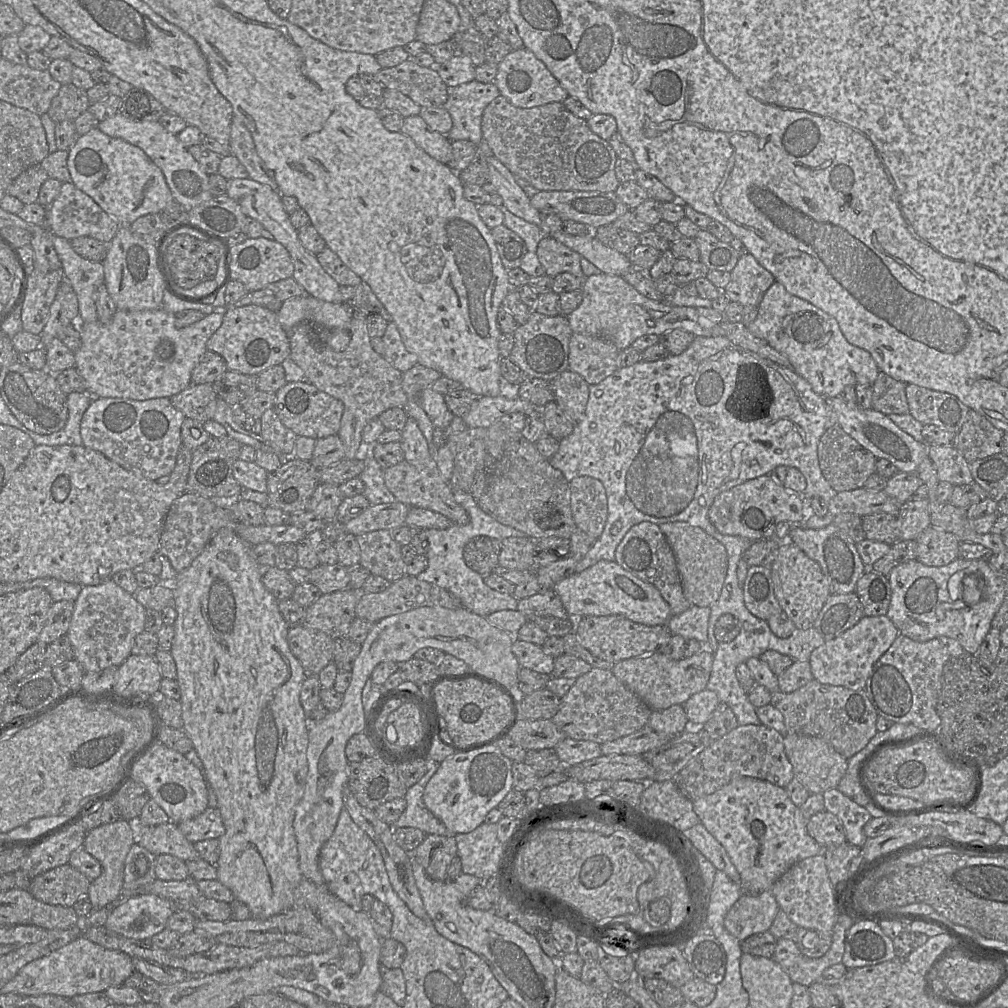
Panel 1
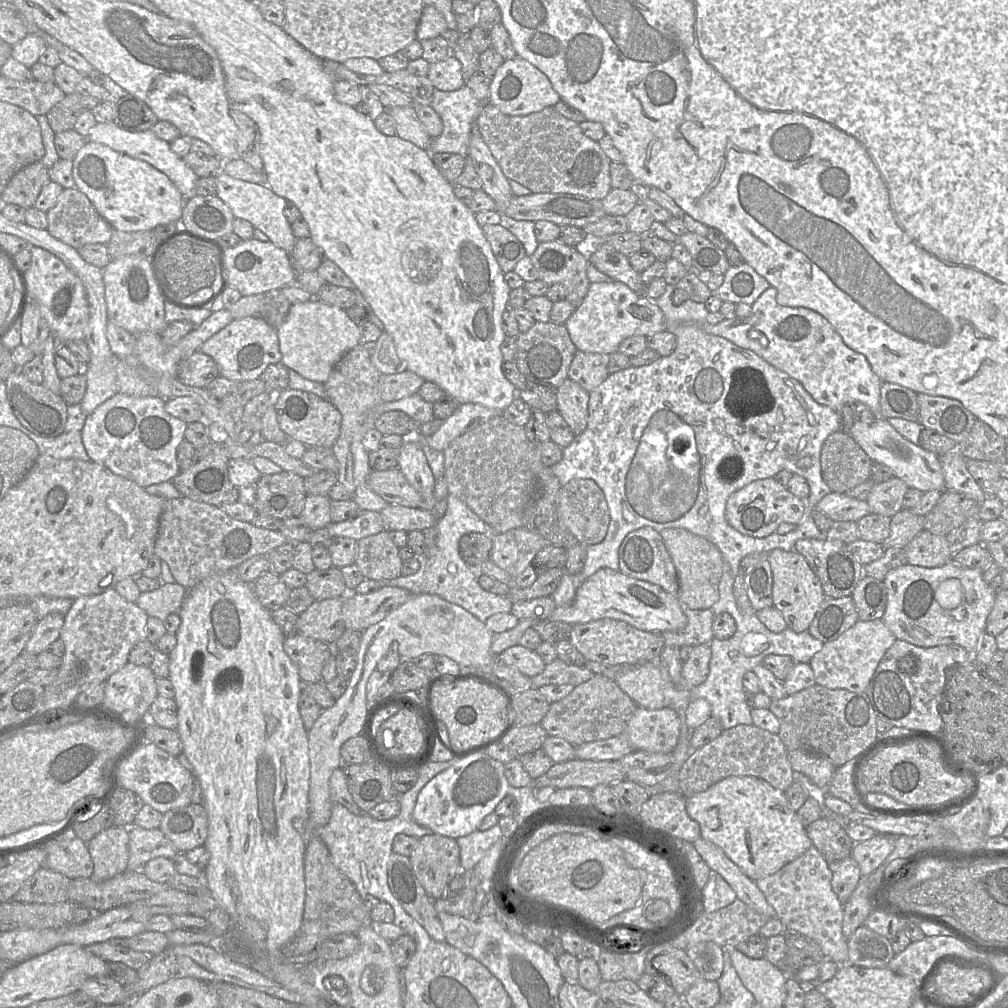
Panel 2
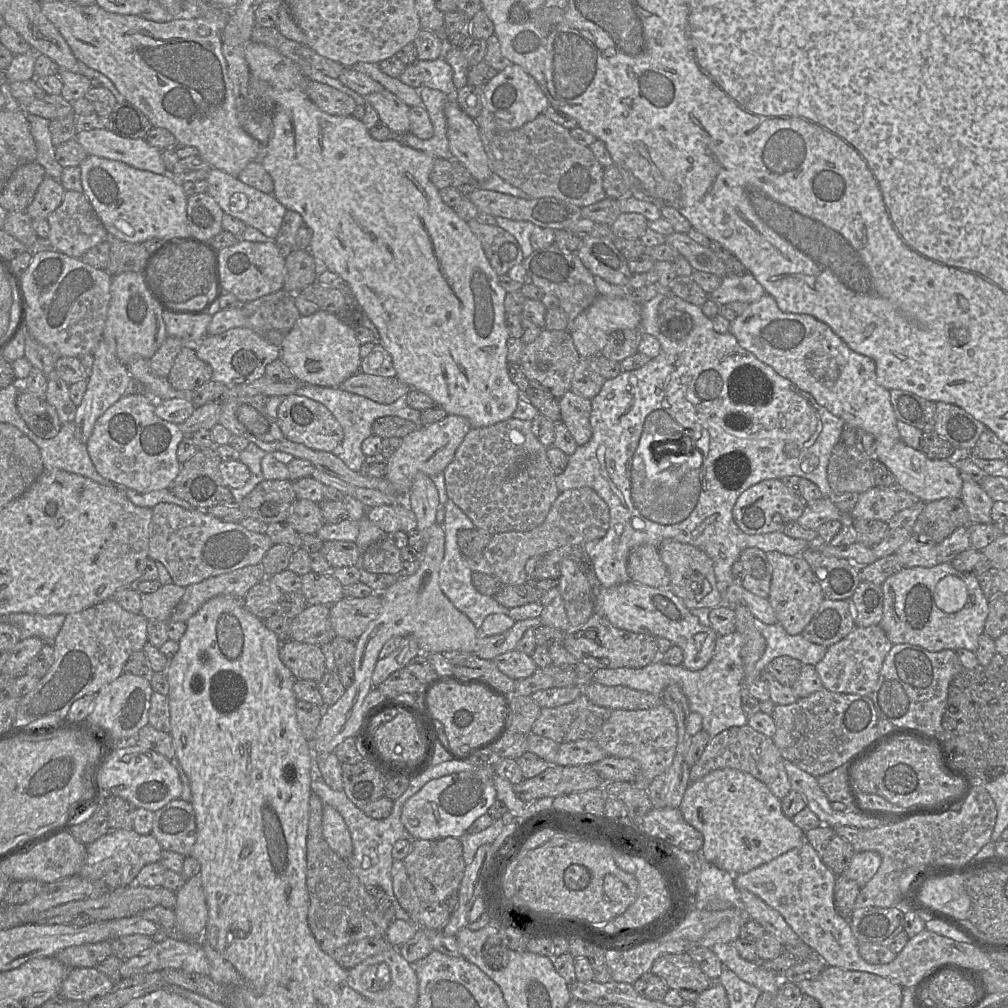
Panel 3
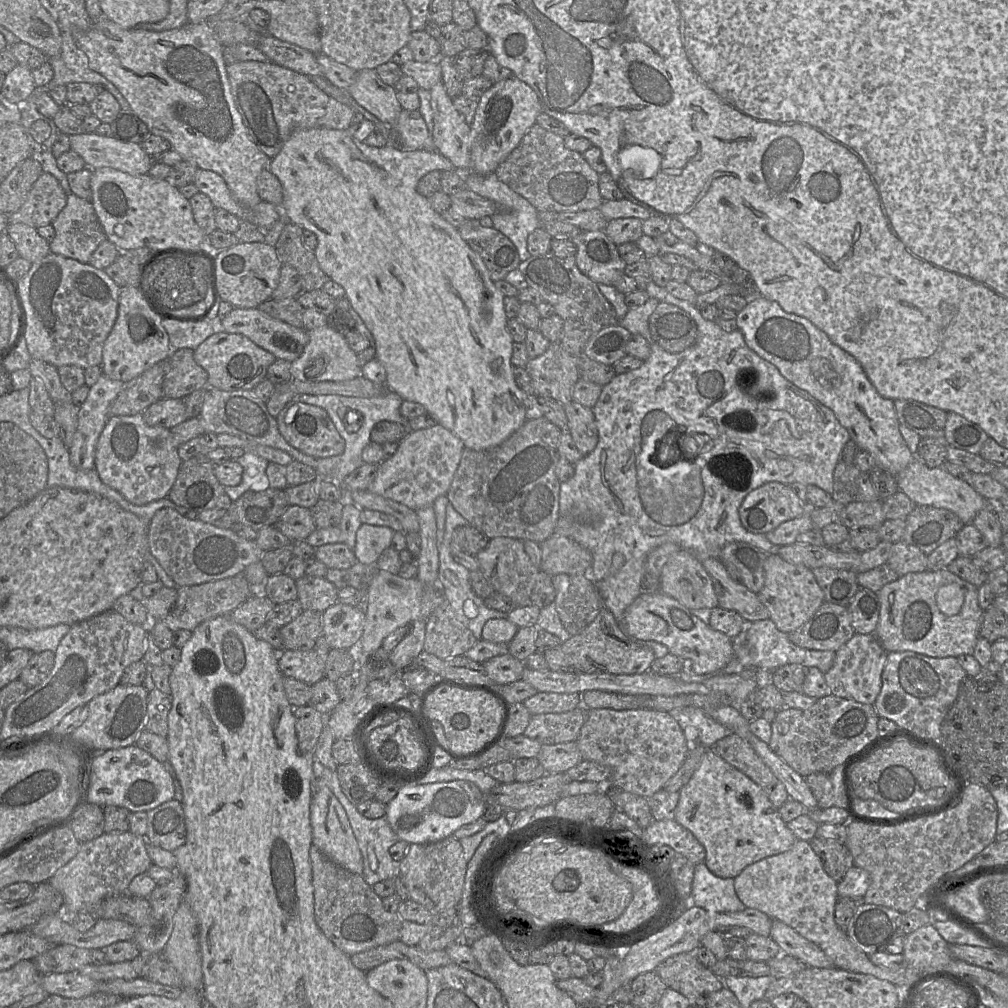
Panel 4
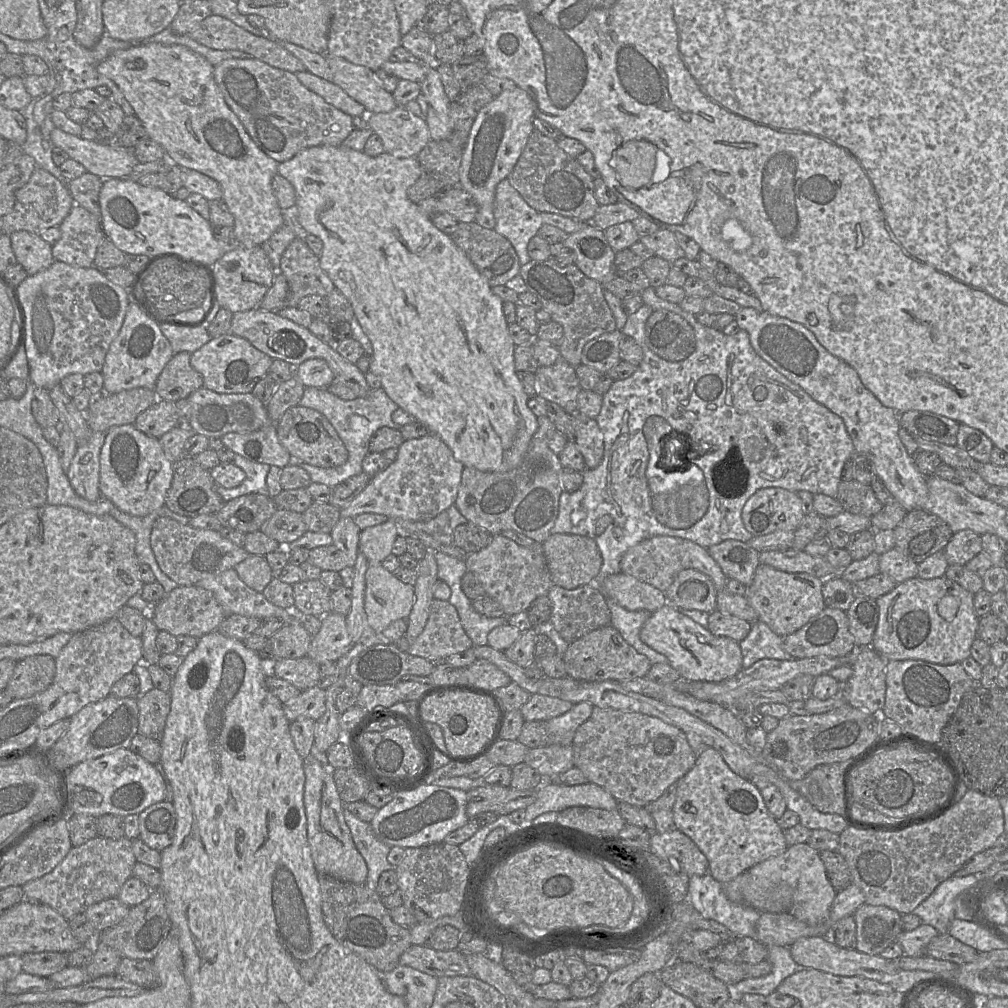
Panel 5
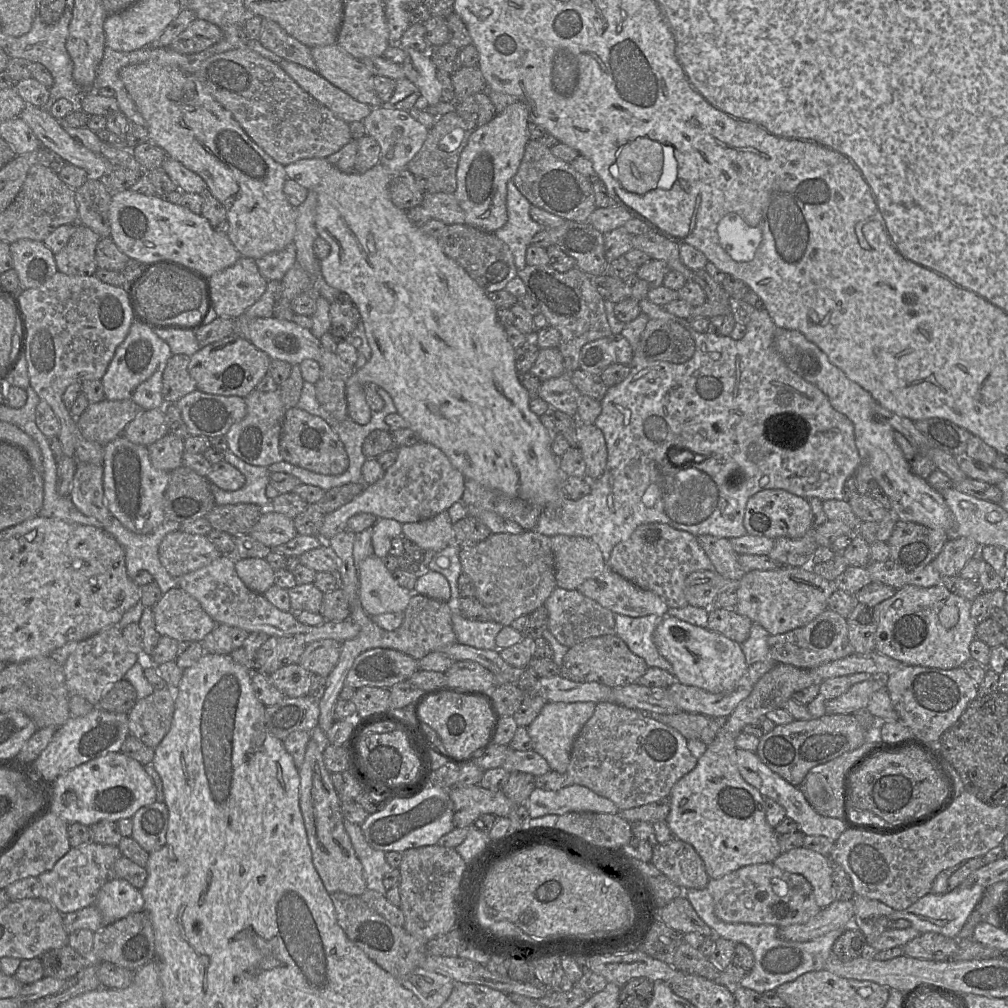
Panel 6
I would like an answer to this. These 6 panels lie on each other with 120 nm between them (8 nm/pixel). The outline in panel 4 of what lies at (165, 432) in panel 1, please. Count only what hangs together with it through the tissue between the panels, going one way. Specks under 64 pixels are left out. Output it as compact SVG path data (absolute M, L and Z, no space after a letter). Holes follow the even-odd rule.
M142 414L109 417L95 450L95 469L101 481L135 505L166 498L181 462L170 429L147 425Z

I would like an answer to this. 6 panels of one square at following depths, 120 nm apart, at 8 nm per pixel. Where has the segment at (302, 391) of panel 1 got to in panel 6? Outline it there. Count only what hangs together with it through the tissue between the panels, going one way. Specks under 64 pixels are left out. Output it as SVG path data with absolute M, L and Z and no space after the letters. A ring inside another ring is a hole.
M298 407L286 411L279 445L283 461L314 473L336 476L349 468L348 454L337 433L324 419Z

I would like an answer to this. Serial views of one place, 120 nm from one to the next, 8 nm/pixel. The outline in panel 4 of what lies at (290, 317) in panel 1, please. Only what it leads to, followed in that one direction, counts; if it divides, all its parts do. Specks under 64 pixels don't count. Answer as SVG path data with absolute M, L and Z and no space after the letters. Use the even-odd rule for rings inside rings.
M325 325L308 331L309 342L302 355L291 363L294 380L302 382L348 381L362 376L357 354L349 347L346 338Z

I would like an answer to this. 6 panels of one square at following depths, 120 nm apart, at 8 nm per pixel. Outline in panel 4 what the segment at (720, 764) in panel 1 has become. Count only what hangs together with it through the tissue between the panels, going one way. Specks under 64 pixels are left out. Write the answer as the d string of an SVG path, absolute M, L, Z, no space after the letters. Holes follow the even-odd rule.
M731 733L707 750L719 755L759 785L775 808L779 809L790 799L784 785L756 754L751 745L740 736Z

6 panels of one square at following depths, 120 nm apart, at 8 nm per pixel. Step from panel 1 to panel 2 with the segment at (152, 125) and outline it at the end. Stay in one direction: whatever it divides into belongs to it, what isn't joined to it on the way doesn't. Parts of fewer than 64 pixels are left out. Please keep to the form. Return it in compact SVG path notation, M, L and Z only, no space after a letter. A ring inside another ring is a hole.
M113 121L97 123L90 130L88 140L107 145L118 152L148 162L170 178L185 200L197 195L196 184L200 177L185 163L183 158L172 151L169 142L157 137L151 129L142 132L128 132L119 128Z

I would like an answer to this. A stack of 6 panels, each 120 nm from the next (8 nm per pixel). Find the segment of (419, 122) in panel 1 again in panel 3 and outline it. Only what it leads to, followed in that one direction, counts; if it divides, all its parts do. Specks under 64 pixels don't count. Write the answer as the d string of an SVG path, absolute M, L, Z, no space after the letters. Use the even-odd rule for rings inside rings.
M385 89L381 92L362 96L371 104L379 120L396 135L410 133L409 107L392 92Z

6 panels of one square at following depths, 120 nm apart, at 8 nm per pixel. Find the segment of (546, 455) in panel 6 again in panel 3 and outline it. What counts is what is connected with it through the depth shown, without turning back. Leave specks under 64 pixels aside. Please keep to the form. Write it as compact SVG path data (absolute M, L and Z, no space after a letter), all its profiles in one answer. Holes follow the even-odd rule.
M250 41L245 49L245 59L251 76L271 86L272 99L275 102L272 136L265 146L260 145L259 158L256 161L260 161L272 177L275 198L287 210L299 213L304 225L312 231L308 250L320 267L337 273L348 283L368 318L377 327L380 343L392 357L396 377L411 390L419 390L429 395L448 415L465 417L471 428L491 426L511 418L523 394L511 381L507 371L506 343L510 338L505 325L504 300L507 292L500 285L499 276L490 265L478 237L471 231L468 223L442 201L439 190L430 181L430 173L436 157L413 149L398 139L375 140L361 120L353 116L330 115L320 110L305 92L305 81L308 78L301 73L292 60L275 49Z

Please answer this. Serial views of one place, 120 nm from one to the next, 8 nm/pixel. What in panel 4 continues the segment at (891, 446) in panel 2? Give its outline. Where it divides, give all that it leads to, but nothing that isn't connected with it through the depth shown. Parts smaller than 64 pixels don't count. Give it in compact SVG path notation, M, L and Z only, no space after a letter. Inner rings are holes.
M916 457L895 477L899 490L906 494L916 506L931 506L947 509L956 514L964 525L972 523L976 515L989 502L970 483L954 477L943 467L929 468Z

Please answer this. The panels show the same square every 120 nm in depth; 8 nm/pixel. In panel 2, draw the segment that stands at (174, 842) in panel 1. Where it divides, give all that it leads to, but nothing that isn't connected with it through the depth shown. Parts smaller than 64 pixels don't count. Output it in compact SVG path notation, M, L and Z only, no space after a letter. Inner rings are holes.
M137 826L128 828L129 859L127 871L139 871L152 859L172 859L179 853L173 843L159 829L144 829Z

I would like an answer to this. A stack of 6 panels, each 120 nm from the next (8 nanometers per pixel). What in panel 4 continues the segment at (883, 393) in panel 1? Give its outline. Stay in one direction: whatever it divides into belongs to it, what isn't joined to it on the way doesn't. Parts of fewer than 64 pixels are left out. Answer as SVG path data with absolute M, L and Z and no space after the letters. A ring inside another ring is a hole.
M893 399L898 422L922 438L943 440L947 412L912 399Z

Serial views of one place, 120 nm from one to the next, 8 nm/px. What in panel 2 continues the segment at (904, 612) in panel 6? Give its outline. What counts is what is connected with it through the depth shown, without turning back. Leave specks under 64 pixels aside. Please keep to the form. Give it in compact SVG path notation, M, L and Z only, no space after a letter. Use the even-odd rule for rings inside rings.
M953 561L935 568L905 564L891 570L884 579L887 594L887 607L883 616L885 625L897 639L915 646L931 648L957 644L973 656L986 632L986 621L994 606L997 591L984 581L983 571L963 567ZM949 578L958 579L964 589L963 602L951 610L942 608L936 600L939 584Z

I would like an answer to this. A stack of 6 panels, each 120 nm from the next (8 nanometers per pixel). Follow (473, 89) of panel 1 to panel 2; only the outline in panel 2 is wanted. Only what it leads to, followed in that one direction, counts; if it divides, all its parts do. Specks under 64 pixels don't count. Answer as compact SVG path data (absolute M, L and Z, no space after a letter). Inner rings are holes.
M464 85L455 91L435 88L430 106L443 122L440 136L432 139L429 153L455 153L468 156L474 124L489 101L481 101Z

